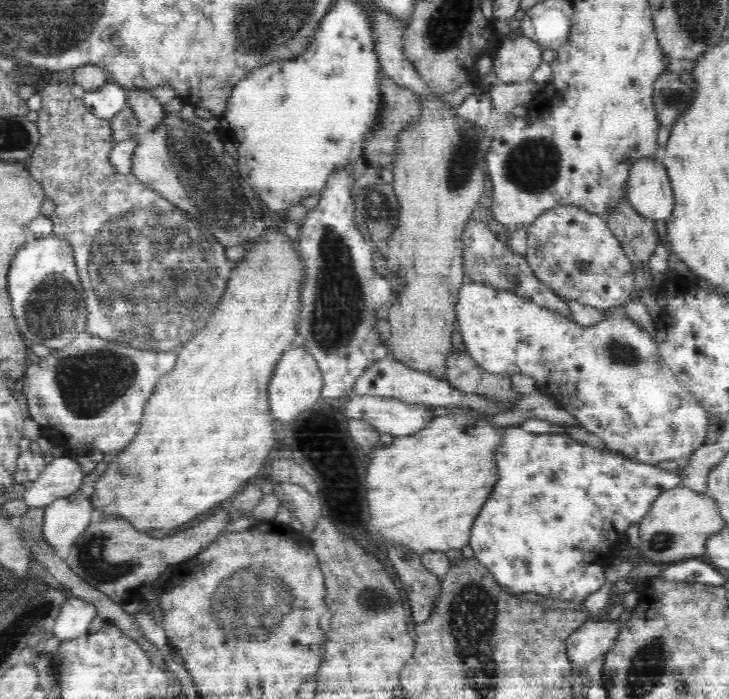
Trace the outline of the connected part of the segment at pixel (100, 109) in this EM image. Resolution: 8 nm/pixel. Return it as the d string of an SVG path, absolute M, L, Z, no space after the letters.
M110 80L100 89L86 91L82 99L98 119L112 120L127 107L127 92L126 88Z

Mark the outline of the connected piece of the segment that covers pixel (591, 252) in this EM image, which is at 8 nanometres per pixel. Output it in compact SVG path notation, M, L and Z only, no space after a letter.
M571 204L552 206L542 212L534 222L528 224L526 262L546 287L558 296L595 309L606 309L623 306L631 292L634 292L633 264L625 255L621 242L609 229L607 221L598 214L590 214L588 210Z

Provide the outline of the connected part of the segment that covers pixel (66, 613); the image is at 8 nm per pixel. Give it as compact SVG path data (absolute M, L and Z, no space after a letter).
M69 595L49 633L59 641L78 638L86 632L93 618L96 618L96 608L92 603Z

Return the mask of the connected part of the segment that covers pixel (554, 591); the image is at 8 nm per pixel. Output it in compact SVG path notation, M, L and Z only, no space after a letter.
M509 426L506 429L506 442L502 446L498 445L498 486L494 485L493 492L490 493L490 502L486 506L482 505L482 510L475 520L473 529L470 532L469 545L474 551L474 558L478 563L486 567L490 574L497 579L498 584L508 587L512 593L524 594L533 593L542 595L544 598L554 598L560 601L584 601L592 593L598 592L607 584L606 568L611 561L617 561L621 546L627 543L626 531L632 524L640 525L642 518L646 518L647 511L654 504L654 500L662 494L664 490L672 490L676 486L682 485L682 477L678 476L675 469L656 468L656 465L644 464L630 460L626 455L610 450L608 447L600 449L597 445L580 443L575 441L566 433L544 433L534 434L526 432L520 426Z

